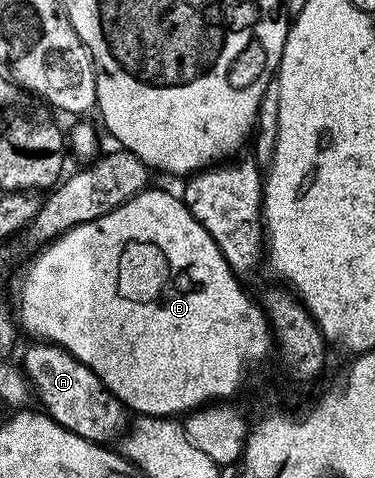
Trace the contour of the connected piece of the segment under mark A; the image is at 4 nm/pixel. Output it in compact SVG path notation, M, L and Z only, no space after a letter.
M36 341L33 344L33 347L25 349L20 365L37 400L40 399L45 414L63 428L94 443L108 443L112 437L117 438L126 425L126 409L120 399L109 393L104 382L68 351L47 341Z

